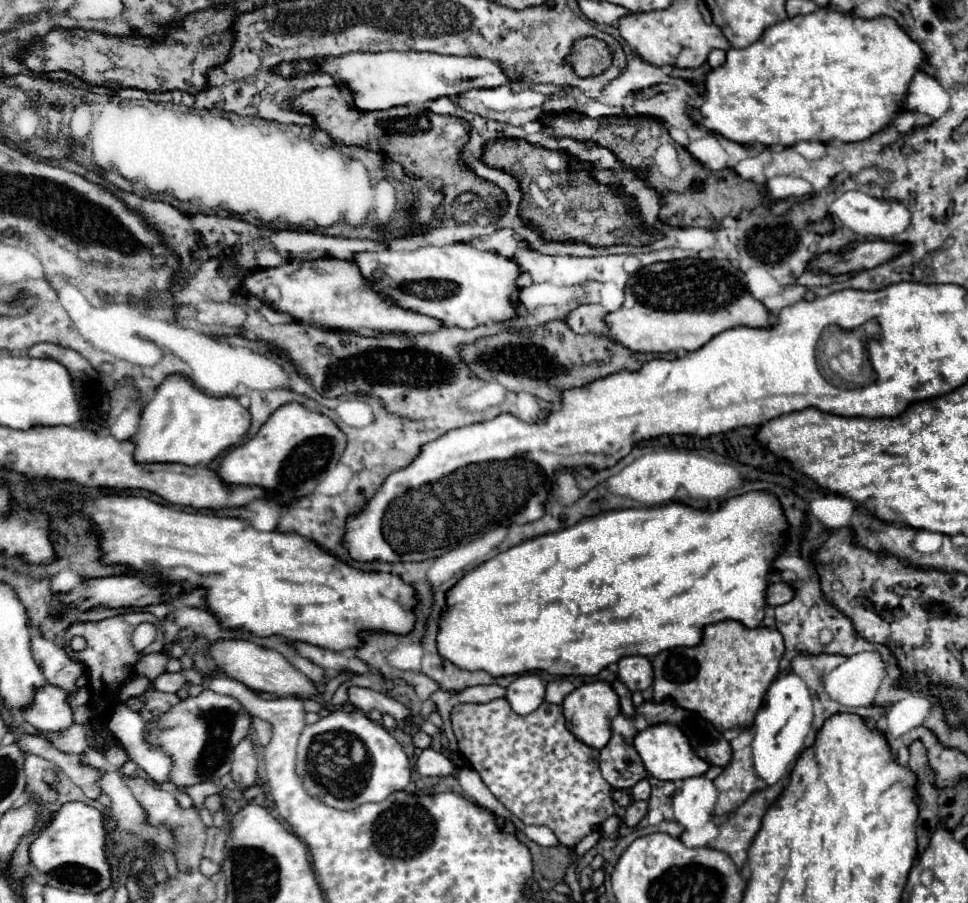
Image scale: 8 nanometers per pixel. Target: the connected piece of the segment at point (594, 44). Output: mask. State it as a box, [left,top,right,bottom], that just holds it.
[570,37,610,77]

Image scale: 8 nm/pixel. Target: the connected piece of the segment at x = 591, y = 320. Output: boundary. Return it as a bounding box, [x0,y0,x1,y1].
[564,303,606,335]

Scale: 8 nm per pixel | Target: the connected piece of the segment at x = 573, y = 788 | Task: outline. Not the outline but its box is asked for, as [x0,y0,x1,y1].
[450,699,614,847]

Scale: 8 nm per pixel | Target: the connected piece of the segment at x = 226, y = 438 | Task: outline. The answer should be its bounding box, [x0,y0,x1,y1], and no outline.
[130,375,248,465]

